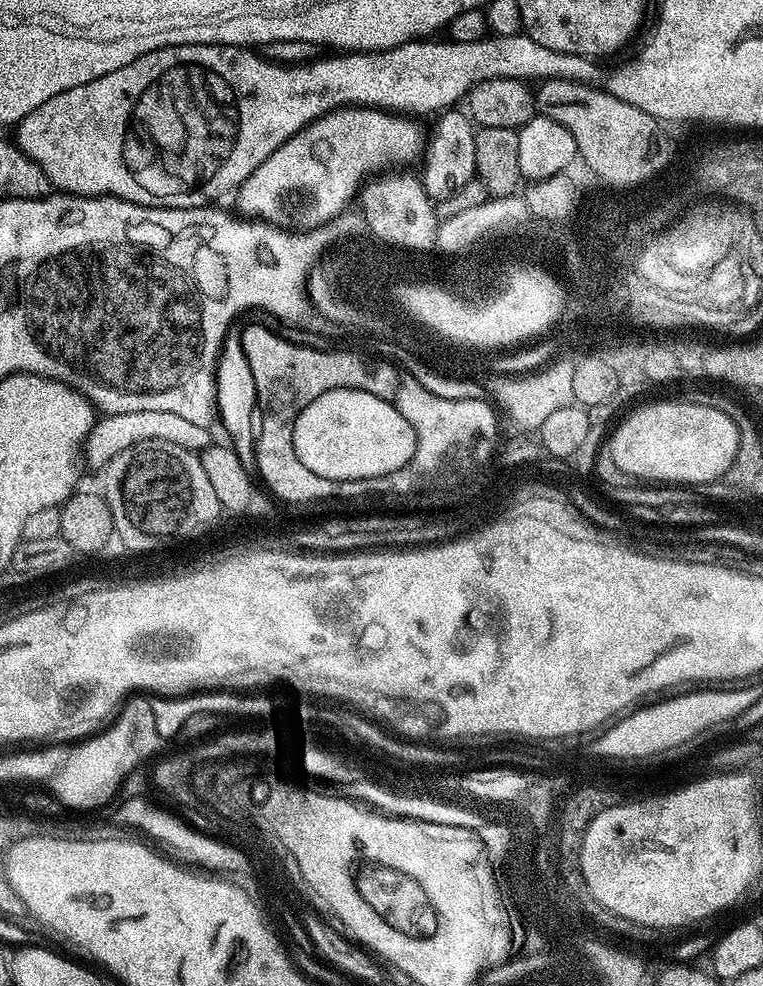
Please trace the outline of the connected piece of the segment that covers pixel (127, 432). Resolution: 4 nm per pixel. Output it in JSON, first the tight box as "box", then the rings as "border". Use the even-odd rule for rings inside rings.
{"box":[88,410,214,465],"border":[[[134,410],[126,414],[108,414],[99,419],[93,425],[92,435],[88,442],[92,454],[99,461],[99,465],[106,465],[122,450],[130,450],[138,442],[150,442],[151,440],[165,440],[174,442],[174,446],[182,446],[186,450],[194,453],[201,453],[213,443],[214,437],[211,436],[208,428],[198,426],[194,422],[188,422],[179,414],[169,414],[167,410]]]}

